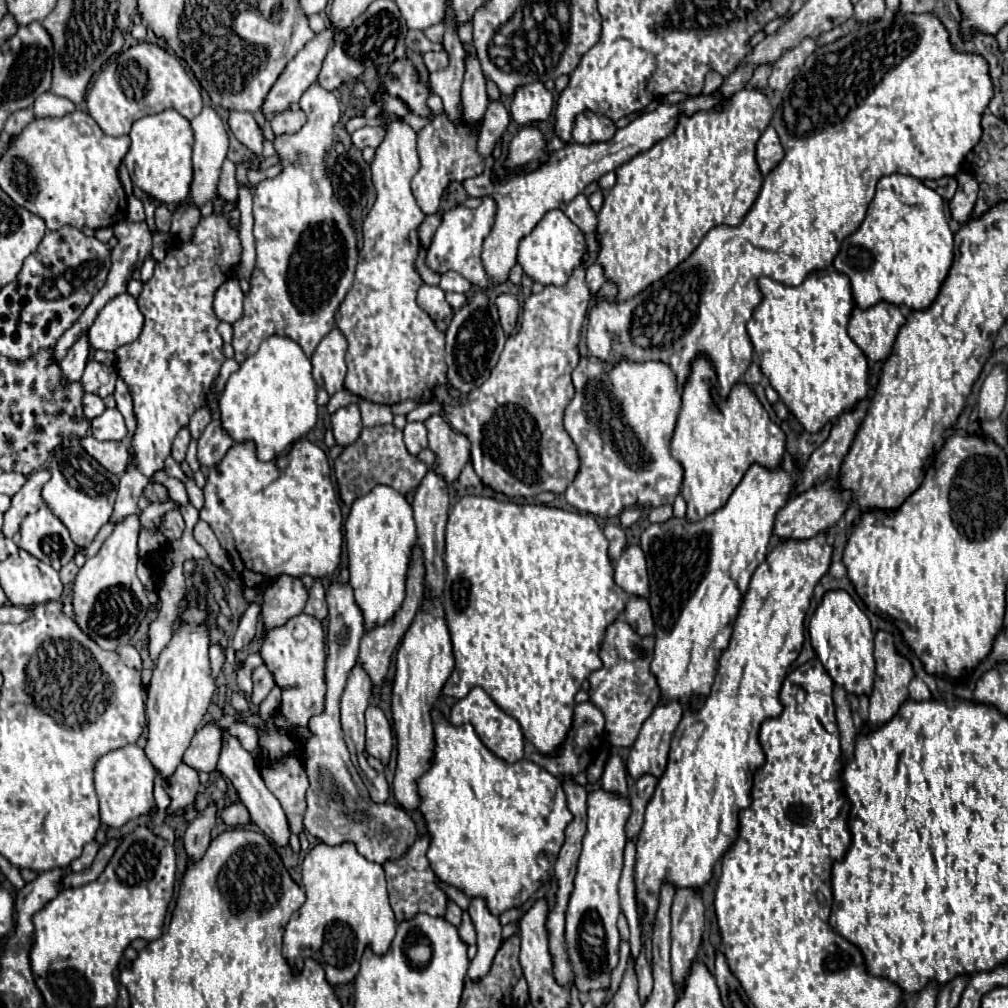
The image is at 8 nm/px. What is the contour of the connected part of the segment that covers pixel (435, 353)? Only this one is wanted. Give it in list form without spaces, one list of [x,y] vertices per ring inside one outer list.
[[[405,122],[385,124],[387,136],[377,148],[375,160],[371,164],[373,186],[377,190],[377,200],[369,210],[363,222],[363,246],[357,258],[357,270],[351,290],[335,312],[335,324],[341,334],[347,338],[347,376],[345,388],[369,402],[393,406],[407,398],[431,398],[435,384],[447,384],[447,366],[445,366],[445,334],[435,328],[433,320],[417,304],[417,290],[423,280],[415,268],[415,260],[421,248],[419,226],[425,220],[425,214],[415,202],[411,192],[411,180],[419,170],[417,156],[417,134]]]

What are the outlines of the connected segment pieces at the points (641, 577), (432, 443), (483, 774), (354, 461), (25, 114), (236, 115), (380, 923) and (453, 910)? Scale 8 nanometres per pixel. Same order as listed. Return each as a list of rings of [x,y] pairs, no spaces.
[[[627,546],[615,564],[615,584],[629,596],[649,598],[649,580],[645,556],[639,546]]]
[[[429,416],[425,424],[429,430],[429,448],[435,452],[435,474],[451,486],[469,460],[469,442],[463,434],[455,432],[443,416]]]
[[[433,710],[433,722],[435,722],[435,758],[433,758],[433,766],[429,768],[429,772],[419,780],[419,794],[421,794],[421,808],[419,810],[425,818],[427,830],[431,832],[431,846],[427,850],[427,860],[431,864],[431,870],[439,876],[441,882],[455,886],[457,890],[461,890],[469,898],[483,898],[487,902],[487,910],[491,910],[491,914],[495,914],[495,916],[501,916],[503,912],[525,904],[531,894],[535,894],[543,884],[547,884],[551,880],[551,874],[555,868],[555,858],[559,856],[559,850],[565,840],[565,828],[573,820],[573,814],[567,808],[563,784],[559,778],[555,778],[543,766],[539,766],[531,760],[519,760],[515,764],[505,764],[491,750],[485,748],[485,744],[479,740],[479,736],[471,724],[453,726],[447,720],[443,720],[437,710]]]
[[[393,424],[363,428],[359,440],[347,446],[333,464],[333,472],[339,486],[339,498],[343,500],[345,506],[351,506],[355,498],[371,492],[375,484],[387,484],[395,488],[399,494],[407,496],[419,486],[427,470],[429,466],[425,462],[421,462],[417,456],[411,456],[407,452],[405,442],[403,442],[403,432],[395,428]]]
[[[19,110],[15,114],[11,114],[11,118],[5,124],[5,134],[19,134],[29,122],[33,120],[33,110]]]
[[[231,112],[229,114],[229,128],[235,134],[235,138],[245,144],[251,152],[257,156],[263,150],[263,128],[257,124],[251,112]]]
[[[351,842],[341,846],[317,844],[303,862],[303,886],[307,900],[291,916],[283,936],[283,956],[293,974],[301,974],[307,958],[317,960],[329,976],[331,986],[353,982],[365,948],[385,954],[397,924],[387,898],[383,868],[361,856]]]
[[[449,900],[449,904],[447,904],[447,914],[445,914],[445,918],[447,918],[447,922],[451,922],[455,928],[459,928],[461,926],[461,908],[455,904],[455,902],[451,902]]]

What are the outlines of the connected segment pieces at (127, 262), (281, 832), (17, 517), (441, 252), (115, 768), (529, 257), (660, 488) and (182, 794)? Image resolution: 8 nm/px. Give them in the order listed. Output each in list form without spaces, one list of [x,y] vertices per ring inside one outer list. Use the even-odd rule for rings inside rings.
[[[125,220],[125,222],[115,224],[115,226],[113,226],[113,232],[115,232],[115,238],[117,238],[117,246],[111,250],[113,266],[111,266],[111,270],[109,270],[109,278],[107,278],[105,286],[95,294],[95,298],[91,300],[91,304],[85,308],[85,312],[81,314],[81,318],[75,322],[75,326],[71,326],[71,328],[59,338],[59,342],[55,344],[55,358],[57,358],[57,360],[63,360],[63,354],[67,354],[67,350],[69,350],[69,348],[73,346],[73,342],[81,336],[81,332],[85,332],[87,326],[93,324],[97,312],[99,312],[111,298],[115,298],[117,294],[123,294],[123,292],[127,290],[127,282],[131,280],[131,272],[143,264],[143,260],[149,256],[149,252],[151,252],[151,248],[153,248],[153,246],[151,246],[151,238],[153,238],[153,236],[151,236],[151,232],[149,232],[149,228],[147,228],[145,222],[127,222],[127,220]]]
[[[225,734],[223,750],[221,750],[221,758],[219,758],[217,770],[233,782],[233,786],[235,786],[235,790],[237,790],[241,802],[247,806],[247,810],[249,810],[249,814],[251,814],[251,820],[259,826],[259,830],[261,830],[275,846],[289,848],[289,834],[291,834],[291,832],[289,832],[287,816],[285,816],[285,812],[283,812],[279,800],[267,790],[267,786],[265,786],[265,782],[263,782],[263,778],[261,778],[261,774],[259,774],[259,770],[257,770],[257,766],[255,766],[253,756],[251,756],[249,752],[245,752],[245,750],[241,748],[241,744],[237,742],[237,738],[233,738],[233,736],[229,736],[229,734]]]
[[[47,468],[37,470],[27,478],[25,486],[13,496],[11,508],[5,512],[5,526],[3,528],[5,528],[7,536],[15,536],[19,532],[19,526],[21,526],[23,518],[29,512],[35,512],[45,504],[43,496],[41,496],[41,490],[43,490],[43,486],[49,478],[51,478],[51,472]]]
[[[483,198],[483,204],[475,210],[471,210],[471,208],[447,210],[443,214],[441,226],[435,232],[435,238],[427,250],[427,264],[439,274],[449,272],[449,270],[459,272],[463,278],[467,278],[477,288],[489,286],[487,274],[481,266],[481,244],[483,244],[485,236],[491,232],[493,220],[495,220],[495,202],[491,198]]]
[[[127,744],[101,756],[95,764],[95,792],[99,796],[101,822],[109,828],[121,828],[129,820],[149,814],[155,808],[153,780],[155,768],[147,760],[143,748],[139,748],[137,744]]]
[[[551,210],[533,228],[533,232],[519,242],[517,262],[533,282],[541,282],[543,286],[563,286],[563,282],[567,282],[567,278],[573,274],[575,266],[583,262],[585,252],[587,242],[583,238],[583,232],[563,214],[563,210]]]
[[[581,358],[579,366],[573,370],[573,384],[575,384],[575,398],[571,400],[571,404],[565,410],[565,430],[569,432],[571,440],[577,446],[579,458],[581,458],[581,468],[577,478],[573,480],[573,484],[565,490],[565,498],[571,506],[575,506],[581,512],[593,514],[593,516],[601,516],[601,518],[611,518],[621,514],[625,508],[631,506],[665,506],[665,504],[673,504],[675,496],[679,494],[681,486],[683,486],[683,466],[669,454],[669,446],[671,446],[671,436],[675,430],[675,422],[679,416],[679,408],[681,408],[681,392],[677,390],[677,382],[675,376],[671,372],[671,368],[663,362],[621,362],[615,368],[607,368],[601,360],[597,358]]]
[[[179,764],[167,782],[169,786],[165,786],[165,790],[173,798],[167,812],[179,812],[195,802],[195,794],[199,788],[199,772],[195,768],[187,764]]]

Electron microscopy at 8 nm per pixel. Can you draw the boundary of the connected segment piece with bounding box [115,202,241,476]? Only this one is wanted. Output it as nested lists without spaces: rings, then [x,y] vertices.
[[[225,202],[223,214],[203,216],[191,240],[173,244],[169,254],[157,262],[153,276],[143,284],[137,298],[139,310],[145,316],[143,332],[135,342],[115,350],[115,370],[133,396],[137,434],[131,444],[135,448],[135,462],[145,476],[163,468],[165,458],[171,454],[173,438],[187,426],[191,414],[203,406],[205,394],[225,362],[213,296],[241,262],[239,230],[229,220],[235,206],[237,202]]]

